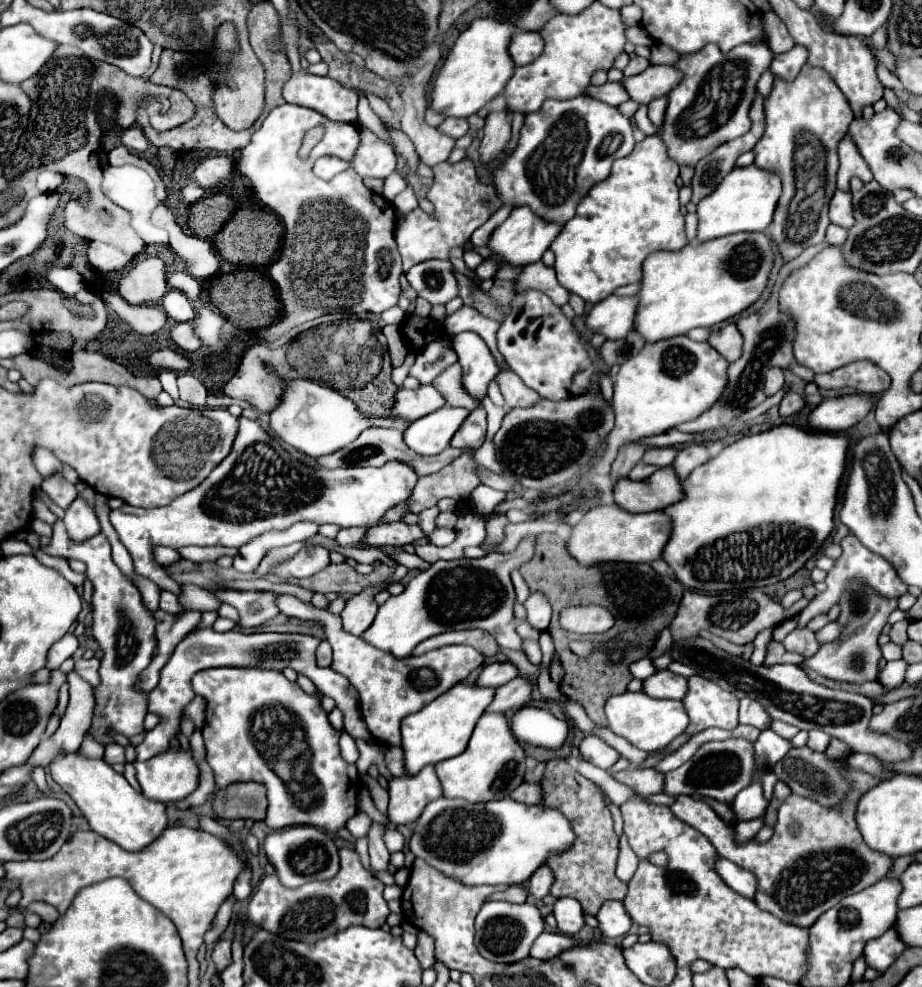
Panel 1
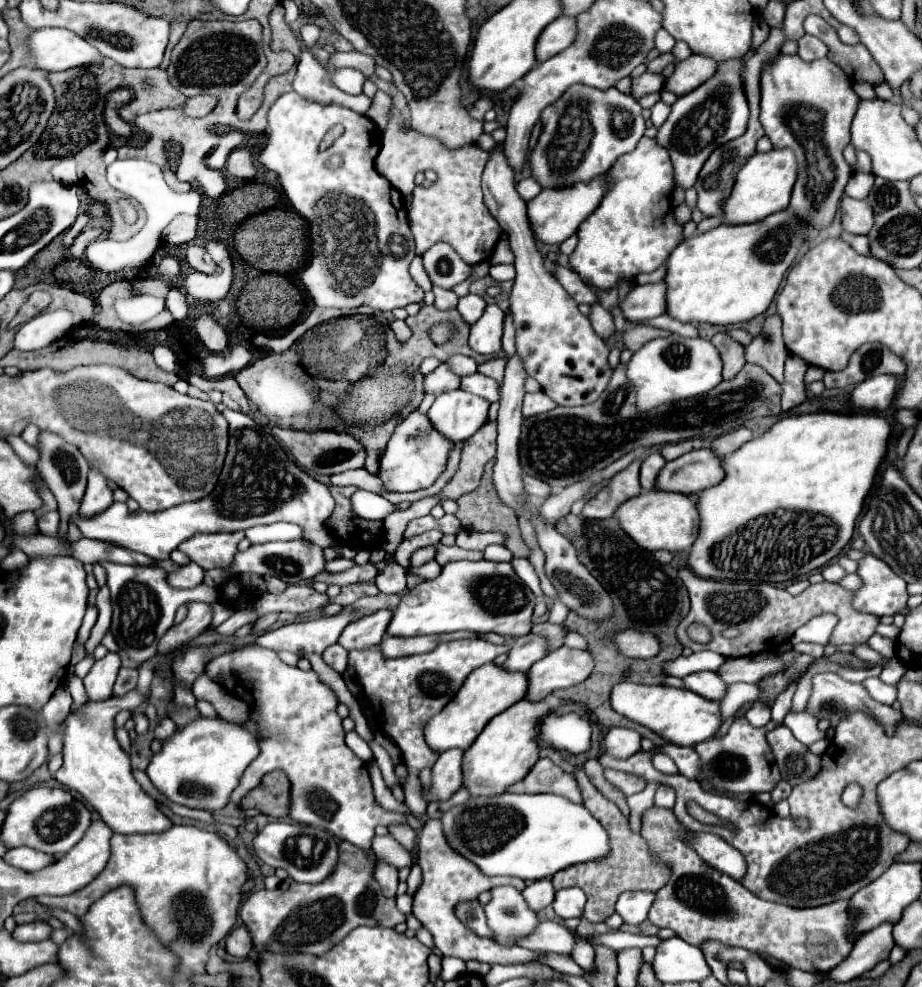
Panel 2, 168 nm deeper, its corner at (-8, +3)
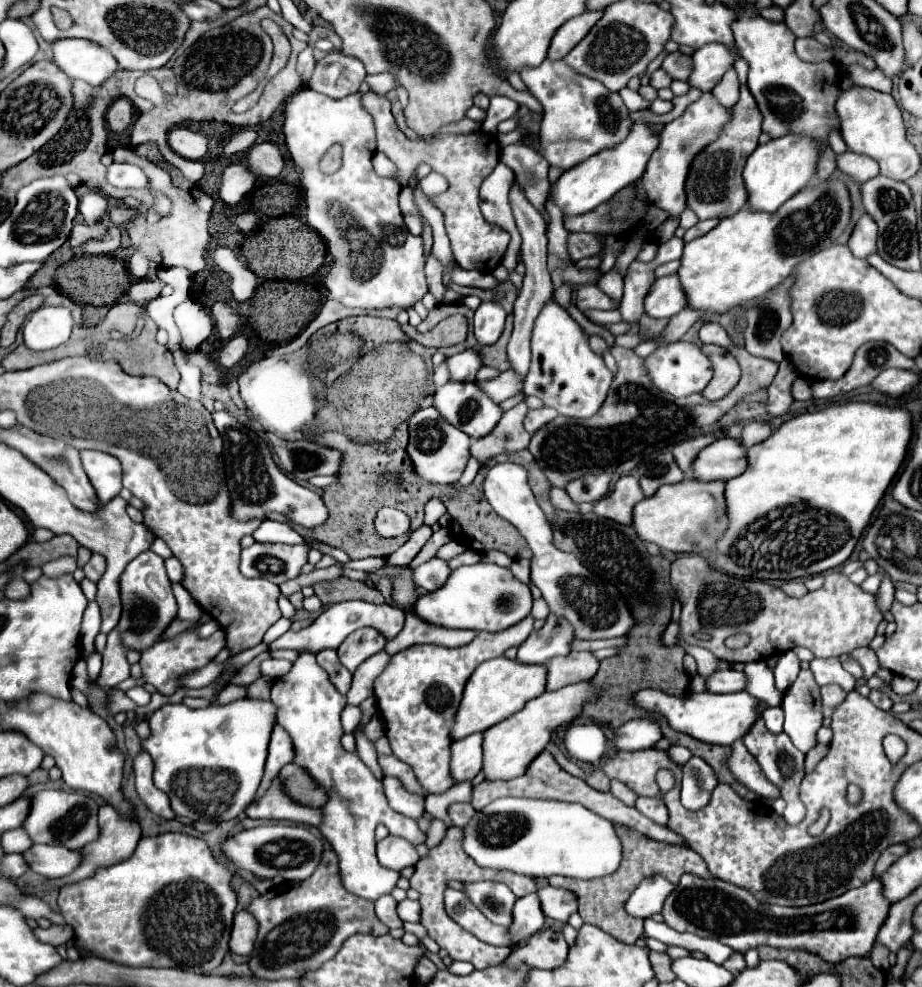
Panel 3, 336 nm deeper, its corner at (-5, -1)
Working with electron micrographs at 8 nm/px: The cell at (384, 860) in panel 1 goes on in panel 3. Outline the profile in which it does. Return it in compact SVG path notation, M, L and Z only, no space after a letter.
M391 894L381 896L381 900L375 900L377 918L379 918L385 926L389 926L389 928L401 928L401 926L403 926L403 922L399 920L395 908L397 908L397 902L393 900Z

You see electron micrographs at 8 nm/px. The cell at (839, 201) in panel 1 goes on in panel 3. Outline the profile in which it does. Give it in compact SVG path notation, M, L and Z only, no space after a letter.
M867 212L857 220L851 238L847 242L849 250L857 256L857 258L865 258L869 254L875 252L875 242L877 242L877 224L875 220L871 220L871 216L867 216Z

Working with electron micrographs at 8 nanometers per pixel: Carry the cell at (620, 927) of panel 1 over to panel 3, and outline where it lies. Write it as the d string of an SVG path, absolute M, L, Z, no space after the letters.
M653 876L643 880L635 892L625 902L625 910L629 916L635 918L651 918L653 914L661 912L661 906L667 894L673 890L673 884L661 876Z

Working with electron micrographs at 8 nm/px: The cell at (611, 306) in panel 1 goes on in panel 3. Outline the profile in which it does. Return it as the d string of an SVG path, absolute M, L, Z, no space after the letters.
M677 274L657 278L645 296L645 314L651 318L671 318L687 306Z

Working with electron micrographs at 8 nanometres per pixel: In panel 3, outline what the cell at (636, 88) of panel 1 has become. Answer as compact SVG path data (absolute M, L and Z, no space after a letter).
M707 44L693 54L693 70L687 84L703 92L713 90L713 86L723 78L723 74L733 66L735 58L723 44Z

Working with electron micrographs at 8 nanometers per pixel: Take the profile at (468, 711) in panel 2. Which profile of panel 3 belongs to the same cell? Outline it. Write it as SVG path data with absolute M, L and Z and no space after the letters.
M505 656L487 660L479 664L477 670L471 674L449 736L451 740L463 740L469 734L485 732L487 728L495 726L497 722L521 710L529 700L537 698L543 692L545 692L545 668L543 666L517 664L515 660L507 660Z

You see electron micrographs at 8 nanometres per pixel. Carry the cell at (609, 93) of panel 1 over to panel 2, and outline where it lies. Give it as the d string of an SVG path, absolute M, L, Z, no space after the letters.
M644 72L640 78L632 80L632 94L634 94L634 98L640 98L650 92L660 92L664 88L664 82L666 82L666 78L662 74Z

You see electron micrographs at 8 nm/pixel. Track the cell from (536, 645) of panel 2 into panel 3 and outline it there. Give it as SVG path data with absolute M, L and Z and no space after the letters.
M549 614L545 626L539 632L531 632L519 646L517 662L521 664L545 664L553 656L569 654L569 642L573 640L573 628L561 616Z

